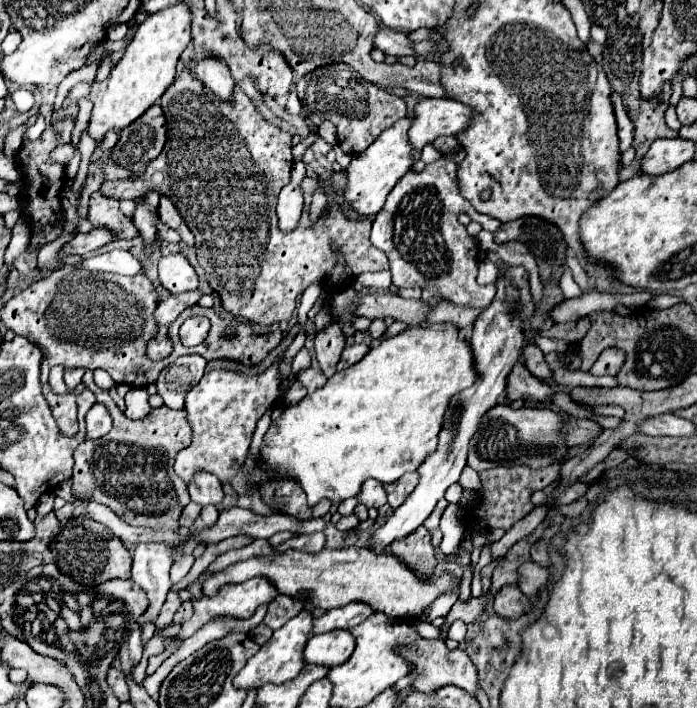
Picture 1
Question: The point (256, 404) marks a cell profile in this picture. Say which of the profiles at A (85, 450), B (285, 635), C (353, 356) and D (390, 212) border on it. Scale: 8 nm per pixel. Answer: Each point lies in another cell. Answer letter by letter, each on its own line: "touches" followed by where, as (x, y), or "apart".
A: touches (183, 448)
B: apart
C: apart
D: apart

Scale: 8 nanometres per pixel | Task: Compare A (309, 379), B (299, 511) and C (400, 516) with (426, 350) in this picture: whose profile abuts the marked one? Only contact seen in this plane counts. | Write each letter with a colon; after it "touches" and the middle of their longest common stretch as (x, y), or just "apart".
A: touches (319, 387)
B: touches (302, 490)
C: touches (449, 400)

